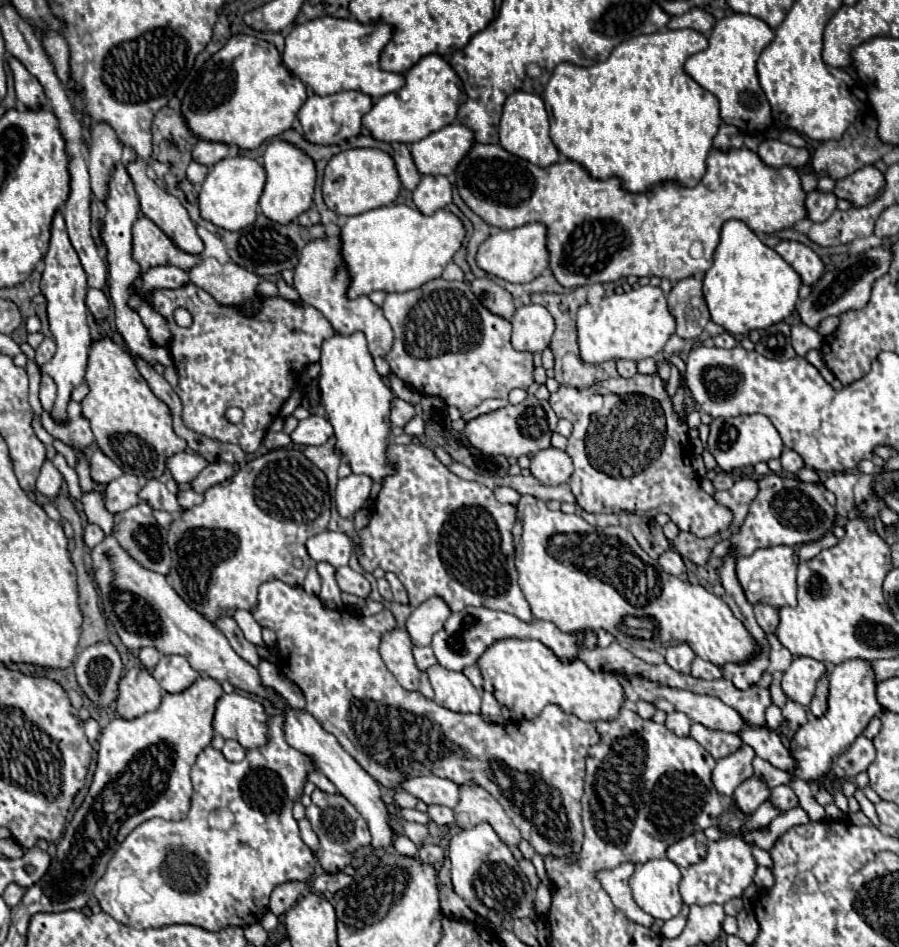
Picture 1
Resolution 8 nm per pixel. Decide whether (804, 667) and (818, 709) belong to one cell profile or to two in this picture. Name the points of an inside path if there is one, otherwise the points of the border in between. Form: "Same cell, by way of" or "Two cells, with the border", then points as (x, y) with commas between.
Two cells, with the border (808, 707), (811, 705), (819, 680), (822, 680), (823, 676), (828, 675)

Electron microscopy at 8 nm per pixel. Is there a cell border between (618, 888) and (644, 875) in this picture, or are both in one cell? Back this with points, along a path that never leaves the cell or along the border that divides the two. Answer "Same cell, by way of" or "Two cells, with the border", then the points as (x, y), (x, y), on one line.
Two cells, with the border (636, 865), (635, 871), (628, 881), (633, 900), (635, 900), (639, 908), (642, 908), (648, 915), (651, 915), (652, 919), (656, 919), (657, 922)

